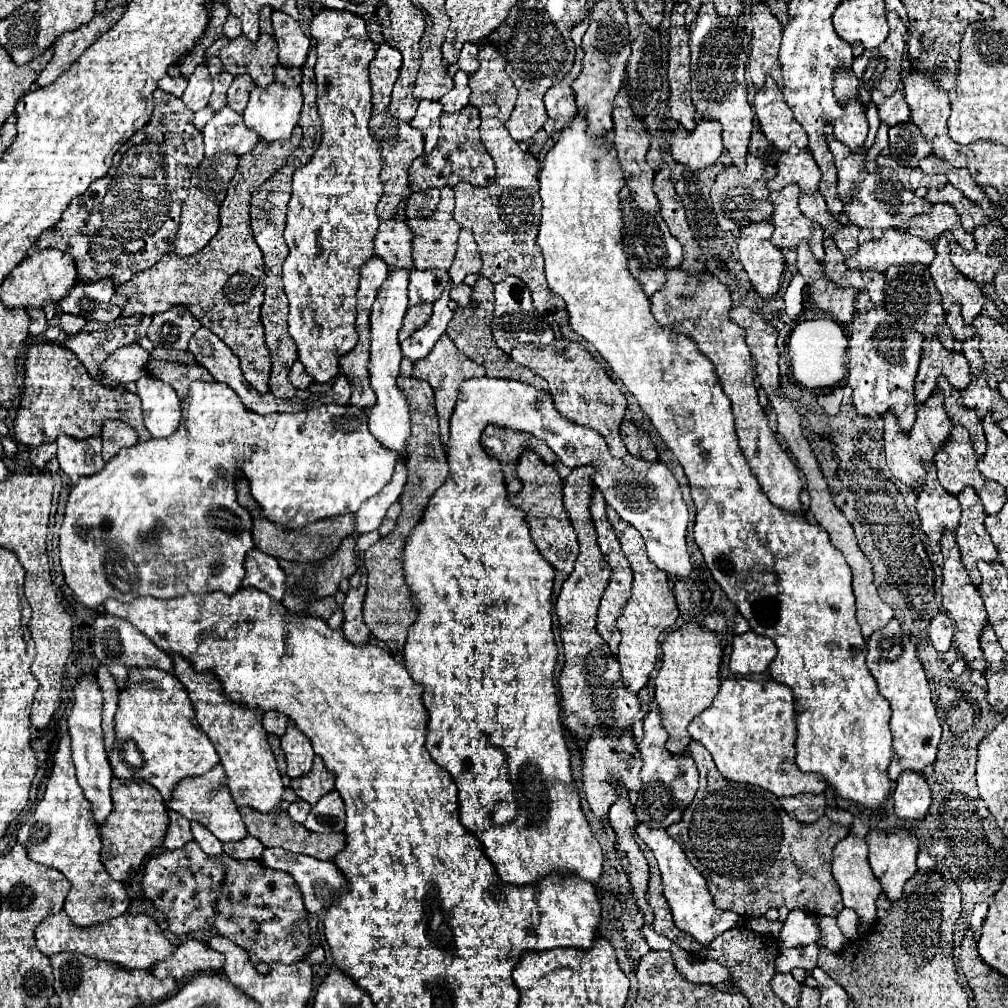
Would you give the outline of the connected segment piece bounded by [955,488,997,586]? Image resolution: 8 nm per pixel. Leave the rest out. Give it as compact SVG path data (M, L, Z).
M963 488L957 494L957 500L961 504L961 520L959 528L955 530L957 534L957 544L961 550L961 560L965 564L965 570L971 576L971 582L975 586L981 584L981 574L977 570L977 562L995 562L997 560L997 548L991 542L989 532L983 526L985 520L985 510L983 504L975 492L975 488Z

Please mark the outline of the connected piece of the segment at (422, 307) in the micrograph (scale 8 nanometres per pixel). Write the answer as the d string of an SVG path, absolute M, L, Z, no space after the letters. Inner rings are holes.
M423 302L423 304L417 304L417 306L409 306L407 308L407 314L405 314L405 320L403 320L403 326L399 330L399 340L403 342L417 328L421 328L431 318L431 312L433 312L433 304L431 302Z

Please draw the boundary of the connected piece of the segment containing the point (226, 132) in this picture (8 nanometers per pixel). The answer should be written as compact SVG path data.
M229 106L221 108L211 122L203 128L205 156L213 158L215 152L235 152L237 156L247 154L259 140L257 132L247 128L243 116L233 112Z

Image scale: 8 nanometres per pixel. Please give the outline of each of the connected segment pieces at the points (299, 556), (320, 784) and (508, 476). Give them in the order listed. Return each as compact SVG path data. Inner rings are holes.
M235 476L235 488L237 488L237 502L251 512L253 516L253 542L255 546L273 556L273 558L283 558L283 560L293 560L293 562L319 562L325 560L327 556L331 556L331 552L335 552L337 544L341 542L343 536L353 534L355 532L355 518L353 514L343 514L343 516L335 516L335 518L323 518L317 520L313 524L307 524L303 528L285 528L279 524L273 524L271 520L267 520L259 508L259 504L251 498L249 492L249 482L245 480L245 476Z
M315 756L311 772L305 774L303 778L291 780L291 788L295 790L295 794L301 800L305 800L313 806L321 796L335 790L335 776L331 772L327 772L327 768L323 768L321 756Z
M489 425L485 428L481 435L481 444L485 448L485 440L487 437L494 436L499 438L503 444L499 448L487 448L487 452L497 458L503 466L505 472L505 482L507 482L507 492L509 494L517 494L519 492L519 478L515 474L515 466L517 466L517 458L525 452L525 450L533 450L537 452L547 464L555 464L557 456L553 454L553 450L543 442L537 440L533 434L527 432L515 432L515 430L507 430L507 428L497 428L497 426Z

